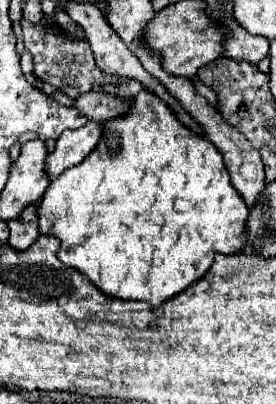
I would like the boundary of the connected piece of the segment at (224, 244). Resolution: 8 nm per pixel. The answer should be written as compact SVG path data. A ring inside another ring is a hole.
M140 90L140 94L132 100L132 108L126 116L120 116L118 120L110 120L104 124L104 134L96 146L96 150L82 164L68 168L66 172L62 172L58 178L54 178L50 182L42 202L38 204L38 230L40 230L40 234L58 238L60 240L60 248L56 254L58 260L62 260L62 264L88 276L90 282L94 282L94 286L98 286L98 290L102 290L106 296L118 298L118 300L142 300L152 306L158 306L162 302L174 298L182 290L186 290L190 284L196 284L210 270L216 252L218 254L238 254L248 246L246 244L248 214L250 214L250 210L244 204L244 200L240 198L240 194L234 190L234 186L230 184L228 170L224 166L222 154L216 150L216 146L210 140L206 140L204 136L198 136L198 134L190 132L188 128L184 128L180 124L180 120L174 116L174 112L170 112L170 108L166 108L166 104L162 104L162 100L158 100L158 96L154 96L148 90ZM166 258L172 258L170 266L166 266Z

